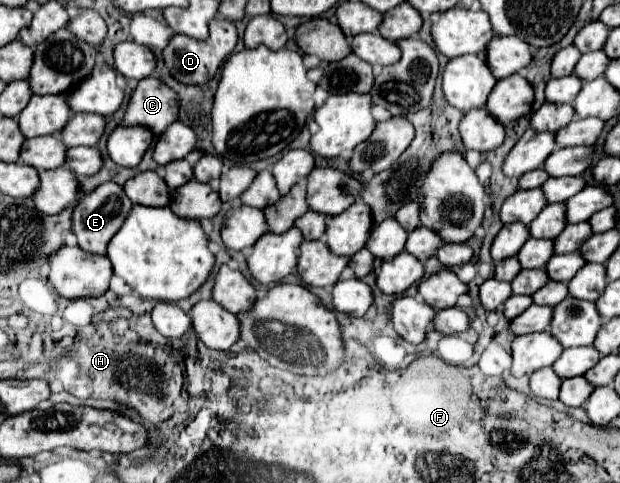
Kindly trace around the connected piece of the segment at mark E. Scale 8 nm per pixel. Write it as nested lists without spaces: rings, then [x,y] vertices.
[[[104,183],[96,191],[82,195],[72,215],[72,229],[80,241],[80,247],[94,255],[106,255],[106,243],[110,243],[110,239],[118,233],[118,229],[126,221],[130,207],[132,201],[126,197],[124,189],[116,183]]]

